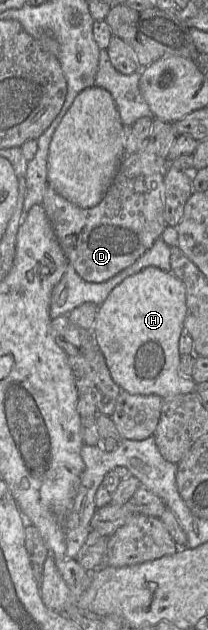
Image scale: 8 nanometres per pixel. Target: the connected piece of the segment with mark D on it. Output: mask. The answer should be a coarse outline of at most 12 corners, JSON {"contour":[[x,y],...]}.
{"contour":[[124,125],[98,205],[49,185],[41,205],[85,281],[132,265],[161,236],[168,159]]}

